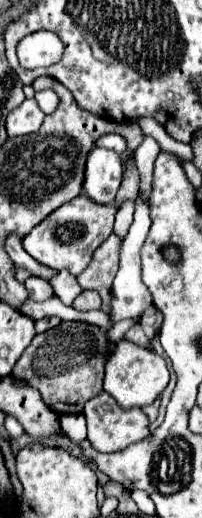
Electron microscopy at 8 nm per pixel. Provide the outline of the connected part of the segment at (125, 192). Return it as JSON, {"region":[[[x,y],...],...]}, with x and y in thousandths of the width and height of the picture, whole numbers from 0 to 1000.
{"region":[[[634,295],[634,322],[614,330],[614,346],[604,346],[604,357],[584,365],[584,376],[574,376],[574,400],[594,400],[594,392],[614,384],[673,384],[683,376],[683,365],[693,365],[693,334],[683,334],[683,322],[673,322],[673,311],[663,311],[663,299]]]}

